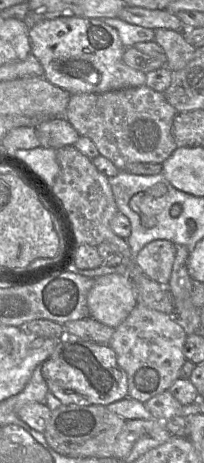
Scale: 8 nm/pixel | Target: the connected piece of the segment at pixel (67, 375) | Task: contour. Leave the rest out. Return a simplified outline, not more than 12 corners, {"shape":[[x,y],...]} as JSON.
{"shape":[[65,336],[41,364],[62,405],[128,397],[108,344]]}

